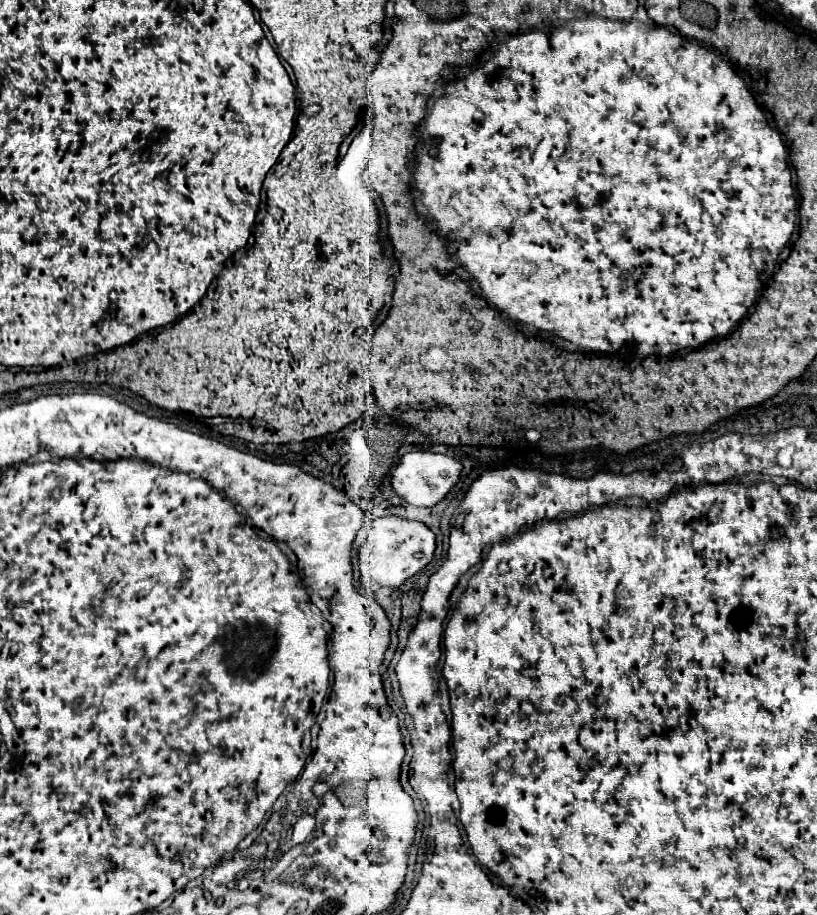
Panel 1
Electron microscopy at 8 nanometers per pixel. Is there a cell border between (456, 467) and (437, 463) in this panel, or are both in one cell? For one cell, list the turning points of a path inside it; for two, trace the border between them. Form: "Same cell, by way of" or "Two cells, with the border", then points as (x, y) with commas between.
Same cell, by way of (447, 464)

